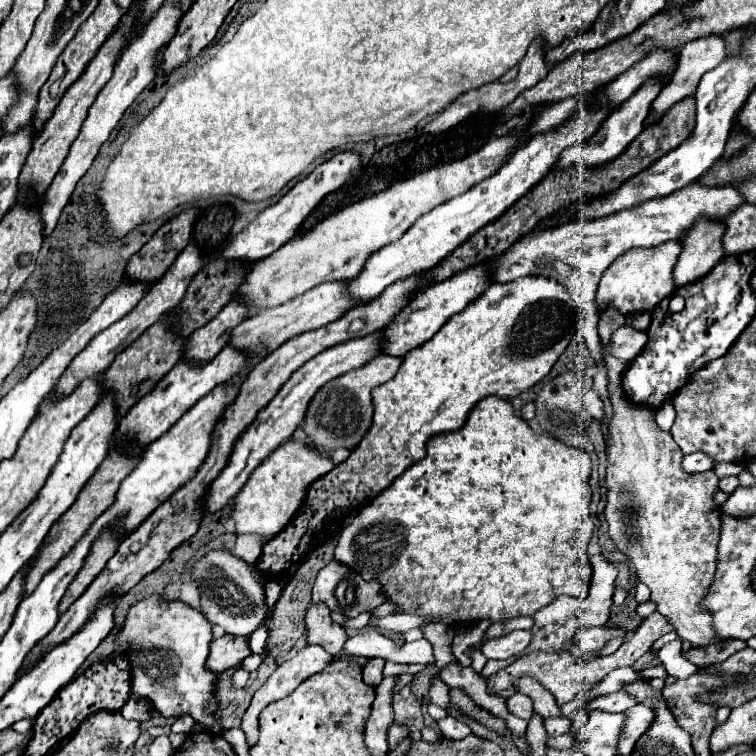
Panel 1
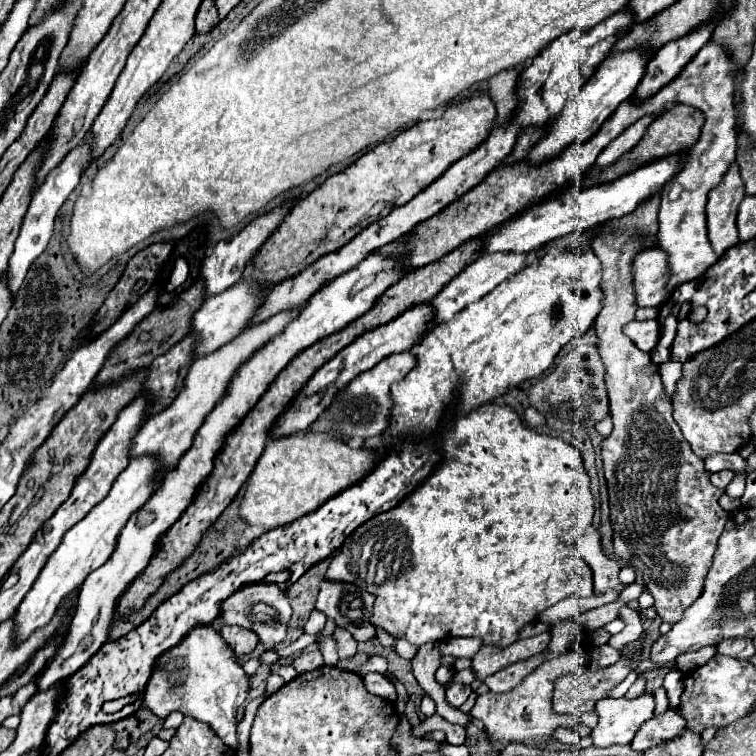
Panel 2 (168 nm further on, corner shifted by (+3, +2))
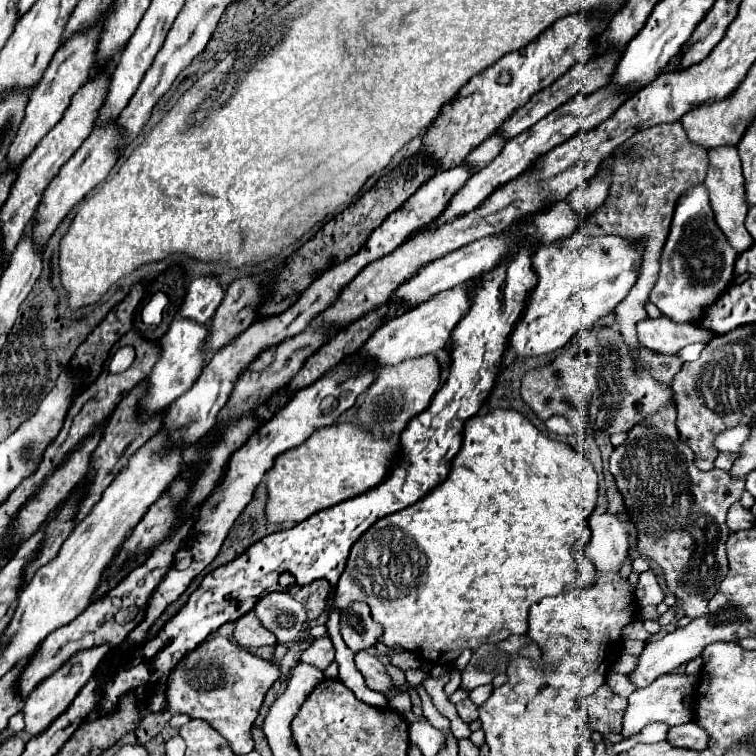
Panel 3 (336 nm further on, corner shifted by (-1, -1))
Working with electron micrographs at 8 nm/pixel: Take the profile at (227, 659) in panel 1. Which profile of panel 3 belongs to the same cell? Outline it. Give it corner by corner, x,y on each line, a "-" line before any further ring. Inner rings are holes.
247,613
235,621
233,639
245,649
255,649
255,647
277,643
273,633
265,631
265,627
257,621
257,617
253,617
253,613

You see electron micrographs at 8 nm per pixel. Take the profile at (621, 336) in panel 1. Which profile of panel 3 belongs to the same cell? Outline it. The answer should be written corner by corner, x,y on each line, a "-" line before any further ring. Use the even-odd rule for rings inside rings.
669,317
659,319
643,319
637,323
637,335
639,343
651,351
675,355
681,347
691,343
705,343
713,339
715,335
710,331
697,329
695,325
687,323
675,323

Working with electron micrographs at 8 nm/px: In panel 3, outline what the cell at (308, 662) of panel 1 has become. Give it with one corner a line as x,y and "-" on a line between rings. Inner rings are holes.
315,639
315,643
309,645
301,655
303,663
309,663
321,671
325,671
333,663
333,659
335,659
335,649
331,639

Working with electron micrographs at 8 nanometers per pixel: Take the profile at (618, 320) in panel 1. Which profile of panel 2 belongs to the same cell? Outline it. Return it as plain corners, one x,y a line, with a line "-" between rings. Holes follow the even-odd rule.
661,194
657,198
649,198
645,206
637,206
633,214
627,214
625,218
619,218
617,222
607,222
605,226
593,228
593,242
591,248
599,256
603,266
603,310
595,320
595,330
599,336
599,350
601,360
605,364
605,382
609,390
609,402
611,402
611,418
613,418
613,434
603,440
601,444
601,456
603,456
603,472
609,488
609,506
611,506
611,524
615,530
613,536
613,548
615,554
629,562
637,570
637,574
643,578
643,584
655,598
657,614
663,622
679,622
685,608
695,600
695,596
701,594
705,574
711,568
711,560
717,548
717,540
721,536
721,530
725,528
725,510
719,506
719,498
725,490
713,486
709,482
711,472
705,470
703,460
693,454
691,446
685,442
677,422
673,420
673,406
671,398
665,394
659,366
653,366
653,360
647,352
637,350
633,342
623,334
623,326
635,318
637,300
633,298
633,258
639,254
639,250
645,250
647,246
641,246
641,240
637,242
637,232
645,234
645,238
657,238
657,210
659,210

